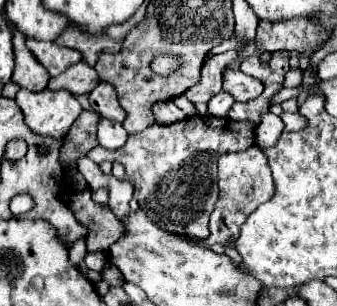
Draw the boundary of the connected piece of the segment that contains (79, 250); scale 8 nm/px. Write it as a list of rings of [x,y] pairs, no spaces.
[[[78,239],[71,247],[69,247],[68,251],[70,261],[74,267],[81,273],[85,273],[84,257],[87,252],[85,239]]]

